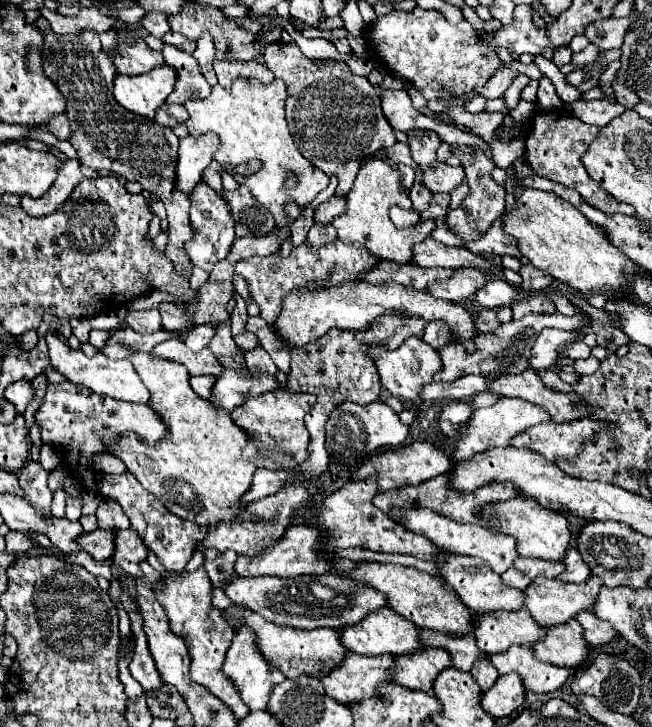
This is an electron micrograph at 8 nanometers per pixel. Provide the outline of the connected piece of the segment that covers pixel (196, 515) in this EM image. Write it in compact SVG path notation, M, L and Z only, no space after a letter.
M132 353L130 361L136 365L142 383L152 395L148 405L166 421L168 435L158 445L142 445L138 437L122 437L120 445L110 449L110 455L120 457L142 487L182 519L198 525L258 521L242 503L242 495L248 493L256 471L256 465L250 465L242 457L250 435L234 425L226 409L216 409L192 391L190 375L182 365L152 361L150 353Z

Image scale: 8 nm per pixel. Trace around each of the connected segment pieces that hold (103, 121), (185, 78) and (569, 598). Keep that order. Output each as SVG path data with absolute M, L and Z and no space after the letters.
M44 17L34 21L34 27L42 31L42 71L44 75L58 87L62 97L66 99L66 115L70 121L72 137L70 145L76 149L80 163L94 171L112 171L124 179L138 181L142 187L148 187L150 193L162 199L168 211L168 245L166 257L174 263L176 271L184 277L192 277L192 261L184 251L184 243L192 239L192 227L188 219L190 197L176 189L174 185L174 169L178 163L178 137L172 129L158 125L154 119L146 119L142 115L130 113L112 95L112 85L116 77L116 69L110 57L102 51L98 33L86 31L82 37L78 35L56 35Z
M164 45L162 55L166 63L178 63L178 89L166 99L168 105L184 105L186 101L206 99L210 95L212 87L206 83L202 73L198 73L198 63L192 55L182 53L170 45Z
M590 575L584 583L576 585L576 583L562 583L558 579L538 579L534 581L528 589L526 589L526 605L534 617L534 621L538 621L540 625L560 625L560 623L568 623L570 619L574 619L578 613L582 611L592 611L592 605L596 603L598 591L604 585L604 581L600 577Z

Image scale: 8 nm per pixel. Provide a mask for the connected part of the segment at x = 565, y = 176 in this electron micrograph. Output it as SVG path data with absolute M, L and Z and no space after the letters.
M540 111L532 117L532 131L526 139L526 157L524 161L530 165L530 169L540 175L546 177L550 181L556 181L564 187L570 187L574 191L578 191L582 195L582 199L600 209L606 215L614 215L614 213L622 213L622 215L634 215L634 207L616 201L614 197L610 197L588 173L586 169L580 165L580 157L582 153L588 149L590 141L598 135L598 127L582 123L580 119L566 115L562 111L552 113L552 111Z

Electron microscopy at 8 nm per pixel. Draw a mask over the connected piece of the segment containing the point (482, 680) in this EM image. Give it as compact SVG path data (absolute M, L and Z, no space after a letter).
M486 659L486 661L478 661L478 665L474 665L474 669L470 671L470 675L474 677L474 681L484 689L484 691L488 691L494 683L496 683L496 679L500 677L498 675L498 671L494 669L494 665Z

